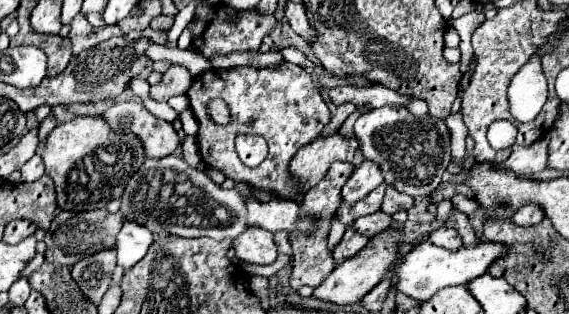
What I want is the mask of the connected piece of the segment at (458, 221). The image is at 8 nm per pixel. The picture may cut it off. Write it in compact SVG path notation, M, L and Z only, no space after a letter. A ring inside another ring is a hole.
M454 210L454 214L446 220L446 224L444 224L444 226L456 228L456 230L458 230L458 234L462 236L462 240L464 240L464 246L470 246L470 244L476 244L476 242L478 242L478 240L476 240L476 236L474 236L474 230L472 230L472 226L470 226L468 216L466 216L466 214L462 214L462 212L458 212L458 210Z

